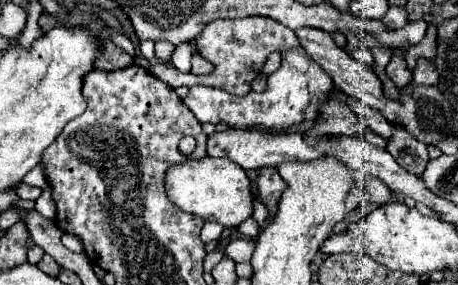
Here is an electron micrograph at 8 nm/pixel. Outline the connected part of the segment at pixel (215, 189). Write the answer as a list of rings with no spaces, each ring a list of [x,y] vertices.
[[[205,156],[199,160],[177,162],[169,168],[169,172],[165,172],[163,184],[169,200],[181,210],[201,216],[203,220],[219,222],[221,226],[239,226],[253,214],[251,180],[247,178],[245,170],[233,160]]]

